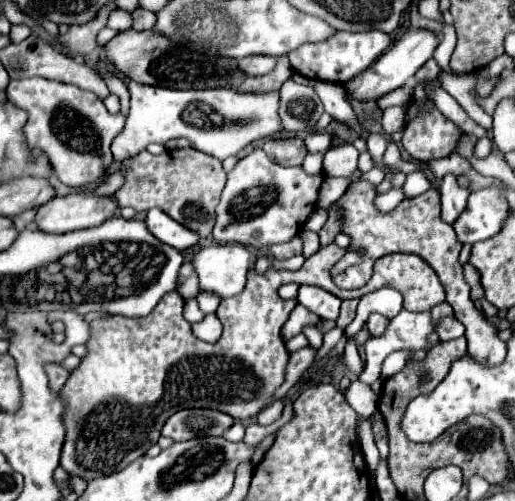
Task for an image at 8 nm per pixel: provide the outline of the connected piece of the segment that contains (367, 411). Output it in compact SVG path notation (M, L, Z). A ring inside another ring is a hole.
M354 381L346 391L344 391L344 397L346 401L354 407L354 411L362 417L370 417L374 415L376 411L376 405L378 405L378 395L364 383L360 381Z

